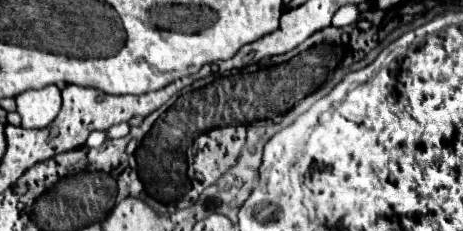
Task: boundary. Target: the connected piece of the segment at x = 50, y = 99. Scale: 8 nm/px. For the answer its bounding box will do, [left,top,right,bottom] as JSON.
[16,86,60,128]

